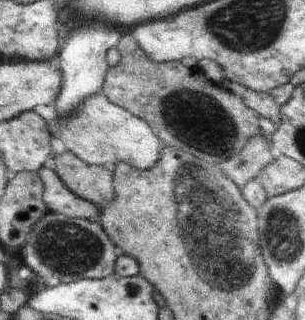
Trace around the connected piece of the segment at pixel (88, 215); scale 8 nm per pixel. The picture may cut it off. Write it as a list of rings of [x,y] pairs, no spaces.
[[[51,165],[41,168],[38,173],[44,184],[42,199],[49,211],[61,213],[68,217],[79,217],[97,221],[96,216],[99,213],[99,208],[71,192],[63,184],[63,181],[58,177],[58,174]]]

